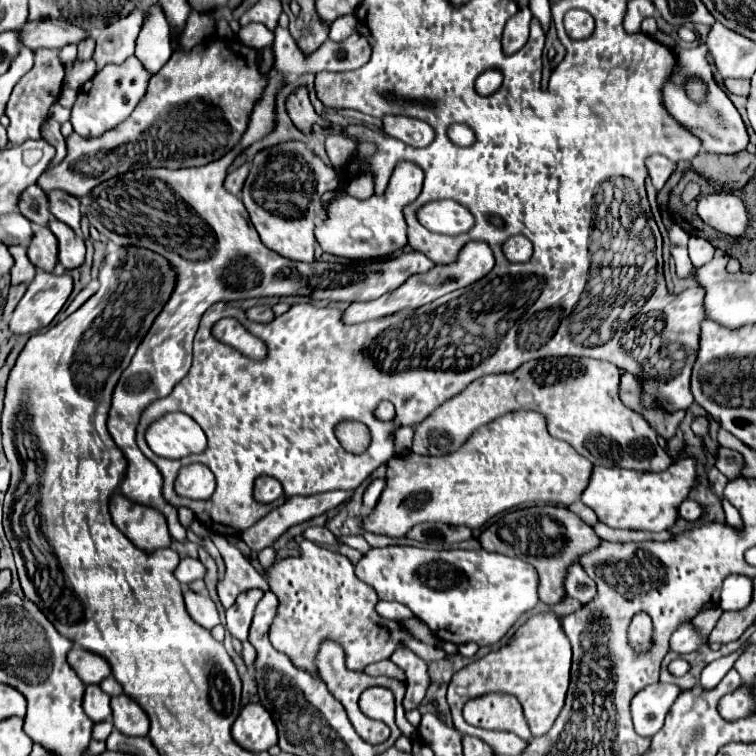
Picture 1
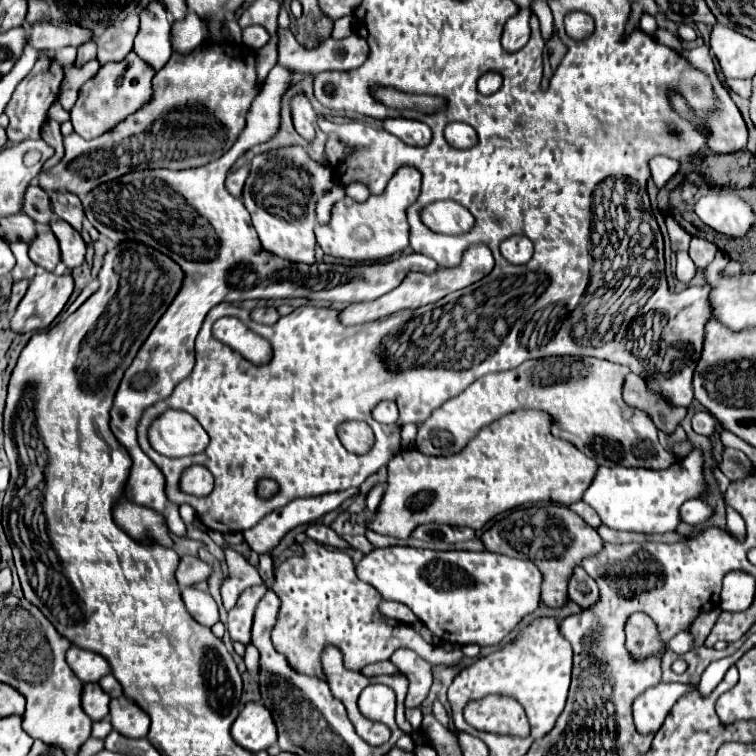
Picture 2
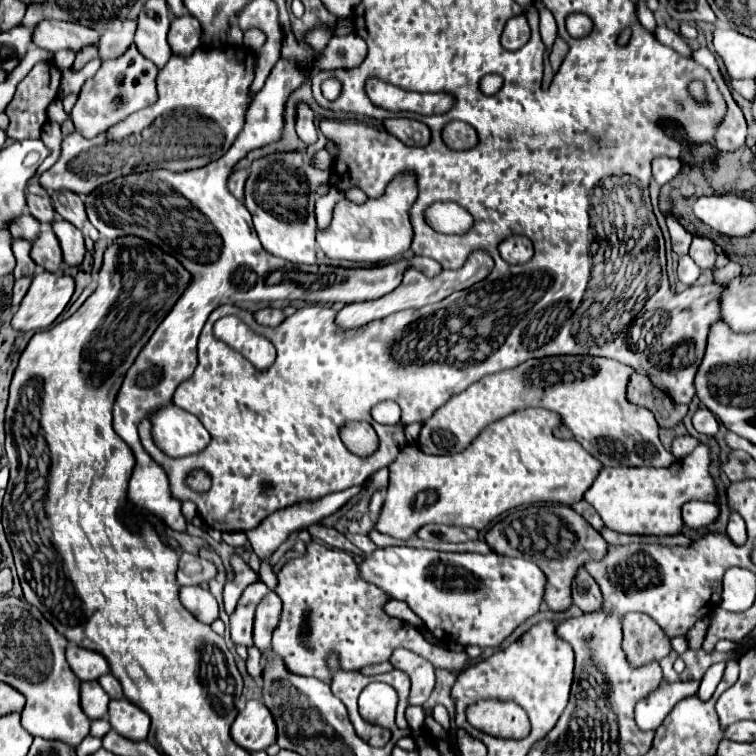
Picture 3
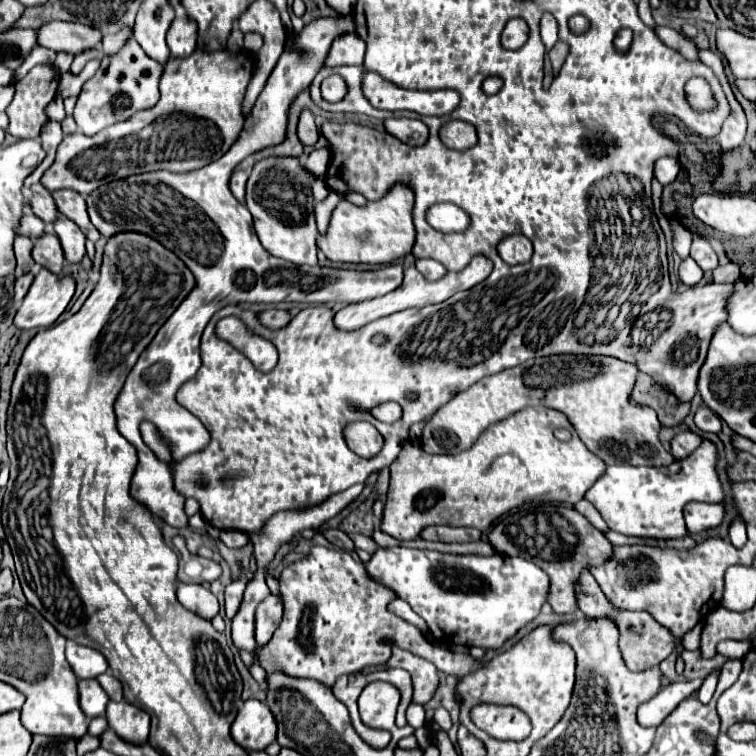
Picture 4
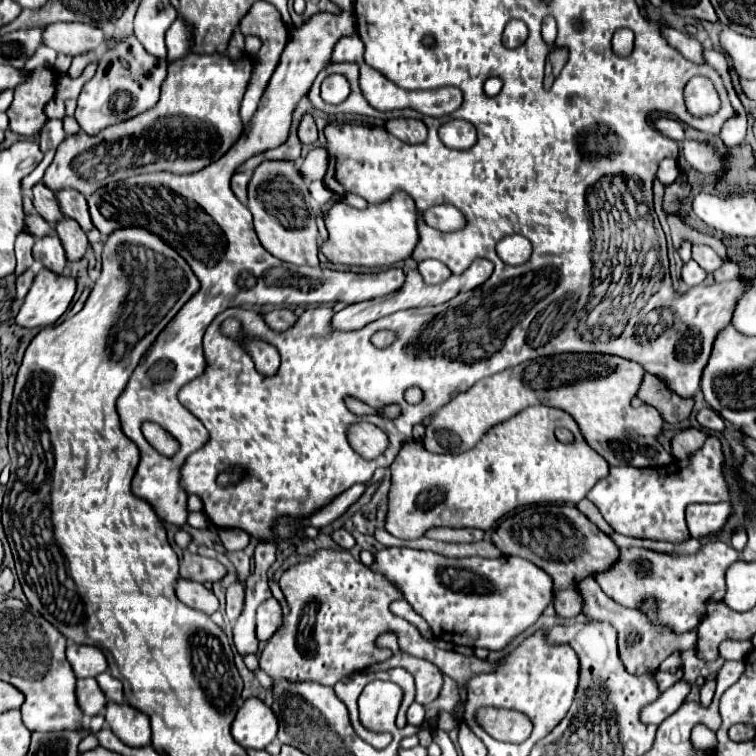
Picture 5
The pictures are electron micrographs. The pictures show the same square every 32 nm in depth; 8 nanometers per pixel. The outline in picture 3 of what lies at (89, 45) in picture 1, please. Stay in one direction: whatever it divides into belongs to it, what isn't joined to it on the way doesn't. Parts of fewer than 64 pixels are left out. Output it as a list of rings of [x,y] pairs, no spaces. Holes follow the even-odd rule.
[[[88,46],[88,48],[82,48],[78,54],[76,54],[76,60],[74,60],[74,70],[80,70],[86,62],[90,62],[90,60],[94,60],[98,56],[98,50],[96,50],[96,46]]]

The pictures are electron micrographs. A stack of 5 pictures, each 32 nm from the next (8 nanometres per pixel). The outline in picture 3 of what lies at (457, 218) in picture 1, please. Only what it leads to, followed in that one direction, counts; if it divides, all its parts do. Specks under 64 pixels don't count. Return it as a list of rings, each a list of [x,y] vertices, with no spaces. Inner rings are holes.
[[[438,202],[438,206],[437,212],[428,212],[428,224],[432,224],[436,232],[464,234],[472,228],[472,216],[466,208],[460,208],[454,202]]]

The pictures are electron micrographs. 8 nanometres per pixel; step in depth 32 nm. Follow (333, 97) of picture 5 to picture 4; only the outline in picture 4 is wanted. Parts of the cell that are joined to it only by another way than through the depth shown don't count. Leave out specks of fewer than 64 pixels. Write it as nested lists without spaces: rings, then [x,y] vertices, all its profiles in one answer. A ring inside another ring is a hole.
[[[332,76],[332,78],[326,78],[326,84],[321,86],[321,94],[323,98],[326,98],[328,102],[338,102],[346,92],[346,86],[344,86],[344,80],[338,78],[338,76]]]

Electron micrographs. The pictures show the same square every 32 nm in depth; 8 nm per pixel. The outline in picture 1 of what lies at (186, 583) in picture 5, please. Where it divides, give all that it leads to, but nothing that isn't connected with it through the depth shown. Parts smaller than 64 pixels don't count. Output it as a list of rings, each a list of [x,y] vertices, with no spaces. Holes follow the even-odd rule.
[[[186,592],[184,594],[184,602],[186,602],[186,610],[188,610],[190,618],[196,624],[200,624],[202,628],[212,630],[214,626],[220,624],[220,616],[218,616],[216,604],[210,600],[210,596],[196,594],[196,592]]]

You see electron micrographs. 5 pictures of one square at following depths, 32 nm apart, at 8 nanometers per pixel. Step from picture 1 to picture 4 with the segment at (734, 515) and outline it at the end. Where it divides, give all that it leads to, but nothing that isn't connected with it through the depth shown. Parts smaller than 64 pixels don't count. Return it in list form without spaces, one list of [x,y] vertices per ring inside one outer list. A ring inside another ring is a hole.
[[[736,516],[734,524],[730,524],[730,530],[728,530],[728,538],[736,548],[742,548],[746,544],[746,526],[740,522],[742,522],[740,516]]]

